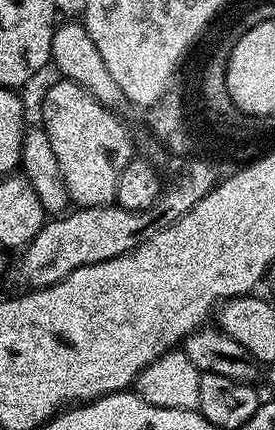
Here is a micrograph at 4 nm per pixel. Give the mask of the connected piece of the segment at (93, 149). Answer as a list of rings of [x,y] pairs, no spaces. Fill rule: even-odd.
[[[55,80],[43,94],[41,127],[48,134],[64,177],[70,201],[76,207],[114,203],[117,179],[133,157],[131,134],[120,115],[101,105],[75,82]]]

